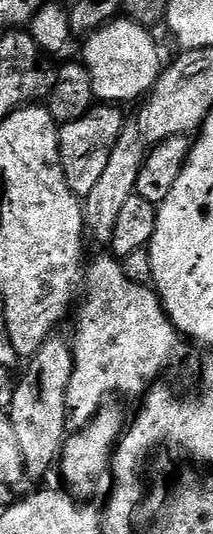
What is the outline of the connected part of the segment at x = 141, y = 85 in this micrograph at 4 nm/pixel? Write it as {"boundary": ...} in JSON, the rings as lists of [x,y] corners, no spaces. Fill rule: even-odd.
{"boundary":[[[121,16],[84,39],[83,65],[89,70],[93,96],[98,103],[126,104],[136,98],[144,99],[153,89],[161,75],[163,61],[156,40],[149,34],[152,33],[146,27]]]}

